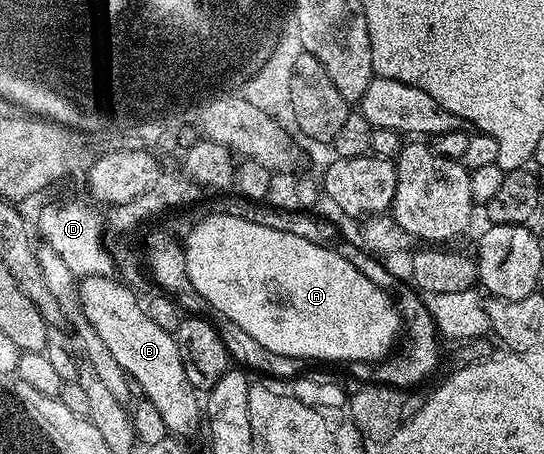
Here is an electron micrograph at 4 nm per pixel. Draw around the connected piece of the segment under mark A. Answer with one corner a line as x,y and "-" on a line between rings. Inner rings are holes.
208,213
204,217
205,219
201,223
196,223
193,227
191,224
190,230
183,240
186,277
190,277
190,285
194,285
194,289
198,289
198,293
202,297
206,297
206,301
210,301
210,305
214,305
216,314
230,317
230,321
235,321
244,332
250,333
250,337
254,337
254,341
258,341
258,345
270,349
270,353
278,353
284,357
302,358
307,361
325,359
328,363
372,363
372,365
376,365
387,360
393,354
392,346
395,345
396,338
399,340
402,335
402,322
397,300
384,292
378,285
374,285
366,273
360,273
354,269
354,266
346,261
345,257
339,255
335,246
324,247
325,245
321,245
319,242
300,237
298,233
282,232
279,229
270,228
267,224
254,224
243,219
242,216
234,216
231,213

